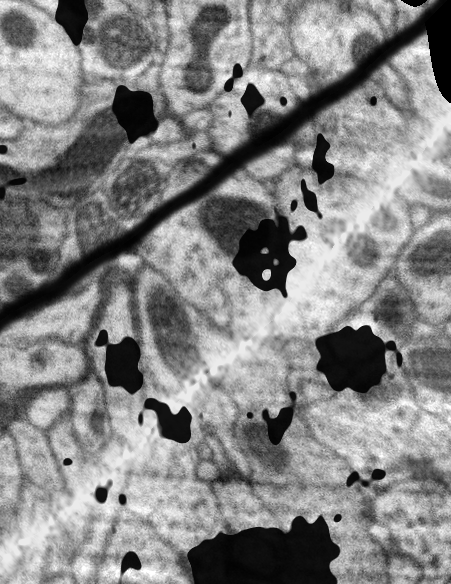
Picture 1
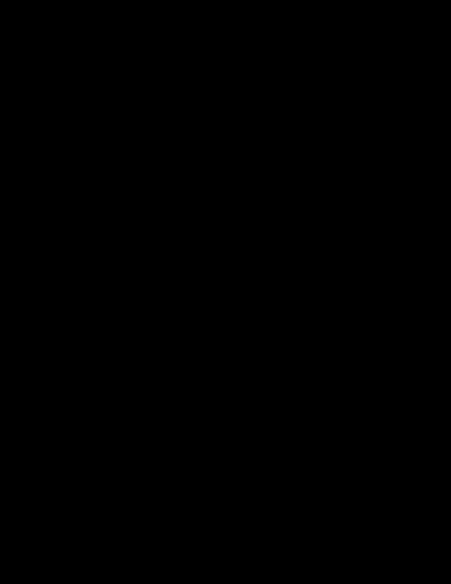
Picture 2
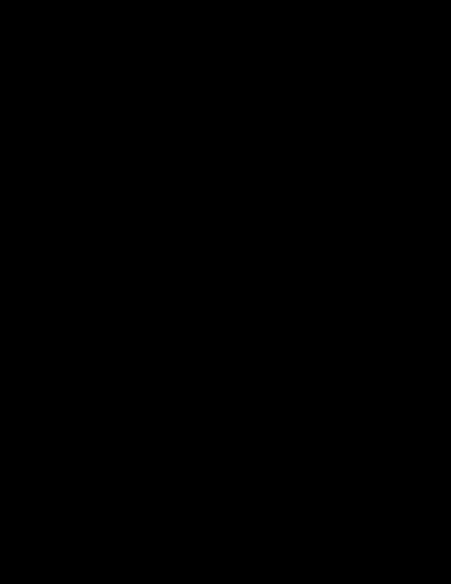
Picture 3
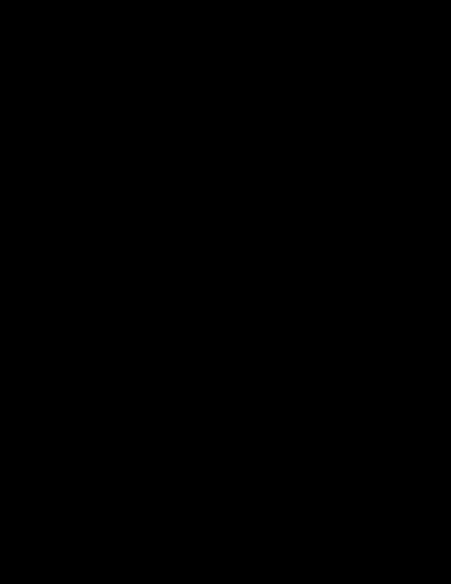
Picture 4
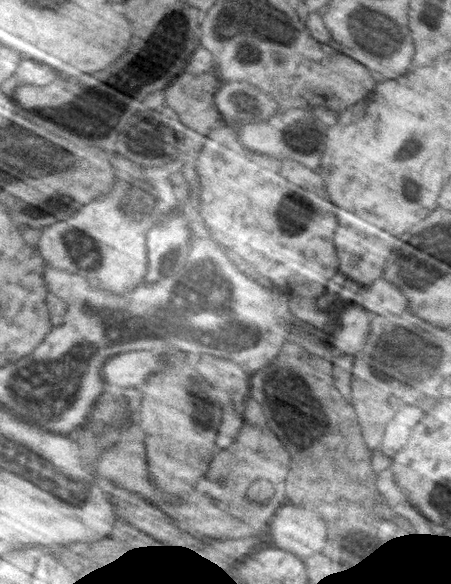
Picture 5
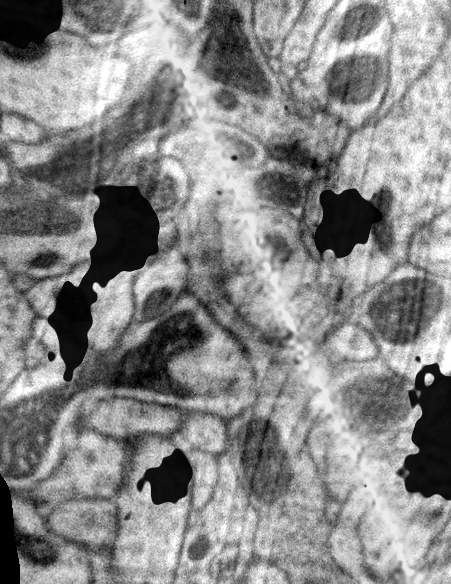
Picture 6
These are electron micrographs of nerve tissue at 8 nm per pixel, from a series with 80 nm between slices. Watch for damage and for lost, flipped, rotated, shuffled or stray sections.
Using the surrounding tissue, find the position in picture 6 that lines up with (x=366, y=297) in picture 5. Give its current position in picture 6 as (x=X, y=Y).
(x=343, y=339)

